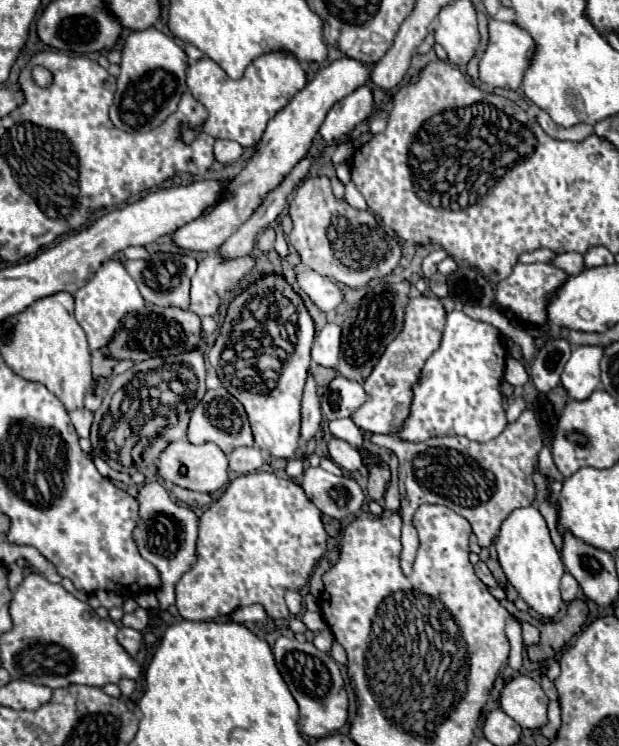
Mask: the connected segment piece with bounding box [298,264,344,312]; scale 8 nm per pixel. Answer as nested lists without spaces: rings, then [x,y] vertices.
[[[298,264],[298,280],[300,280],[300,286],[306,290],[306,294],[308,294],[308,296],[320,306],[320,310],[324,310],[324,312],[330,312],[330,310],[334,310],[338,304],[344,302],[344,290],[342,290],[336,282],[320,276],[318,272],[310,270],[310,268],[304,266],[304,264]]]

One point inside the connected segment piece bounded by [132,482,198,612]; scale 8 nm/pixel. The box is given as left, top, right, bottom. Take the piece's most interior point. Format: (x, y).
(166, 534)

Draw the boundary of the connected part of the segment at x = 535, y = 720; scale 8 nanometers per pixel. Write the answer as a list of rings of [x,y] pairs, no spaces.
[[[516,676],[506,682],[500,692],[500,706],[522,728],[534,730],[546,724],[548,698],[530,676]]]

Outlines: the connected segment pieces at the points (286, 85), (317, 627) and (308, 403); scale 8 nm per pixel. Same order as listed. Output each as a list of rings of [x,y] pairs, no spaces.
[[[284,50],[268,52],[258,56],[244,72],[240,80],[232,80],[226,72],[210,58],[200,58],[190,62],[186,72],[186,86],[196,100],[200,100],[208,110],[208,120],[204,122],[204,132],[214,138],[234,140],[240,146],[254,146],[262,138],[262,132],[270,118],[282,110],[290,98],[306,86],[306,70],[302,64]]]
[[[306,610],[306,612],[304,612],[304,616],[302,616],[302,622],[304,622],[312,632],[320,632],[320,630],[324,630],[324,628],[326,628],[326,622],[324,622],[324,618],[322,618],[322,612],[320,612],[320,610],[316,610],[316,612]]]
[[[308,376],[306,388],[304,388],[304,398],[302,398],[302,428],[300,428],[300,438],[306,442],[314,438],[314,434],[320,430],[322,414],[320,414],[320,400],[316,396],[316,384],[314,378]]]

